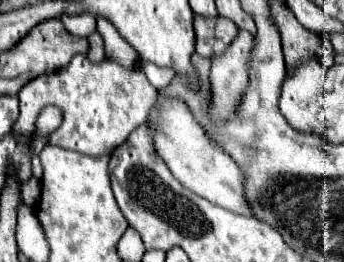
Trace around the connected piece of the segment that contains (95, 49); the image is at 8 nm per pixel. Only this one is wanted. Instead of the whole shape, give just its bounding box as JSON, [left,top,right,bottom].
[88,31,104,61]

